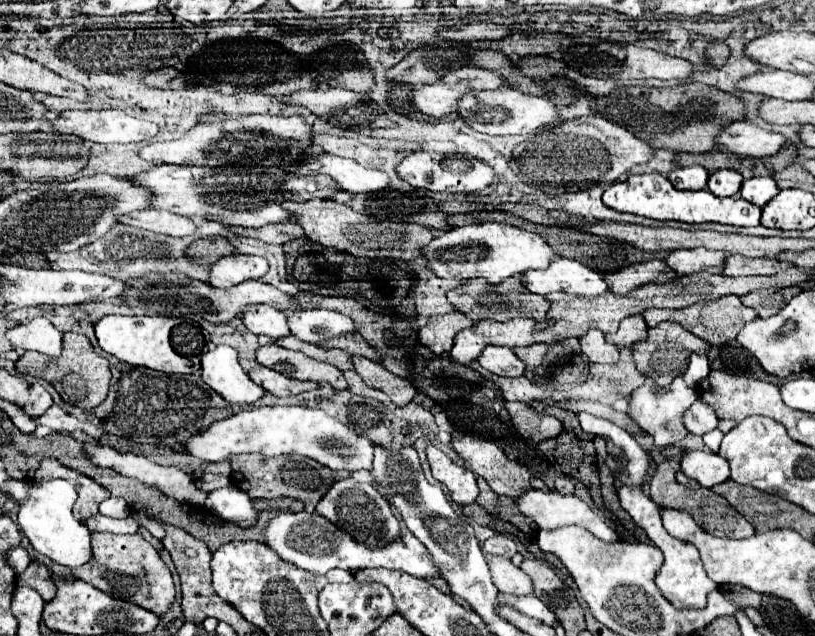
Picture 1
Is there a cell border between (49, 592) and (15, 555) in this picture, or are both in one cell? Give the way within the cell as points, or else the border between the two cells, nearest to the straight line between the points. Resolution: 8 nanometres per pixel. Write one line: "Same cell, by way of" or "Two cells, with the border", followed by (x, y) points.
Two cells, with the border (16, 575), (21, 575), (33, 560)

